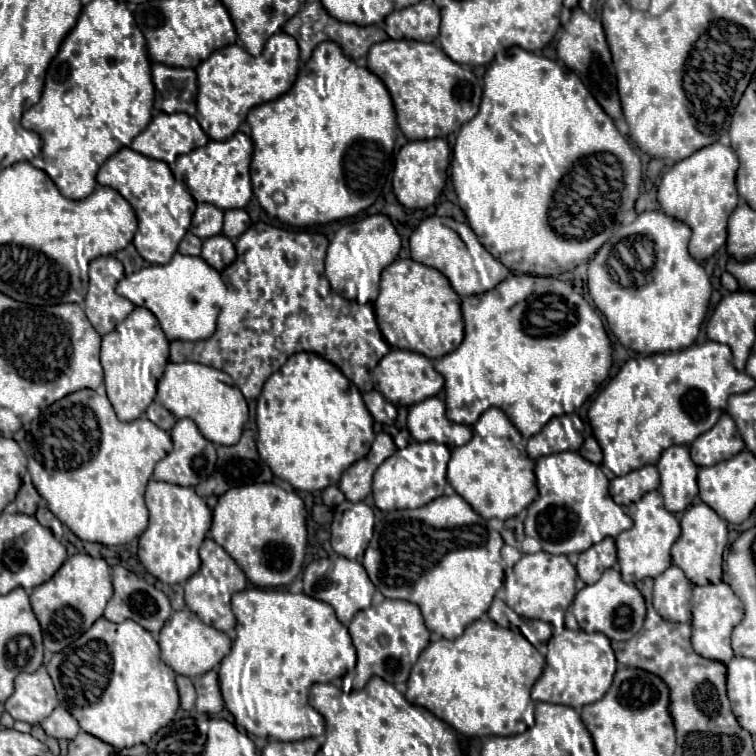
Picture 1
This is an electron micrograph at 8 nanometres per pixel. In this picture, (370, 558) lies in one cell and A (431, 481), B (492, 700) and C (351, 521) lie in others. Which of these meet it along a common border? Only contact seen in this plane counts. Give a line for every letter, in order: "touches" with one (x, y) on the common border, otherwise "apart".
A: touches (415, 507)
B: touches (462, 632)
C: touches (365, 549)

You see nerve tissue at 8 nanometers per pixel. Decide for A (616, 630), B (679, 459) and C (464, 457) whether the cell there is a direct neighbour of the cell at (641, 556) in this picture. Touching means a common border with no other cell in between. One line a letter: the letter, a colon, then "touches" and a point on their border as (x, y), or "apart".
A: touches (622, 578)
B: touches (664, 504)
C: apart

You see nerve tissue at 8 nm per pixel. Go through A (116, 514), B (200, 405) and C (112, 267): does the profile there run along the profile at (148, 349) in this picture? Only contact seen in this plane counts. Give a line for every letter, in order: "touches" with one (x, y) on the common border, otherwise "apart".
A: touches (115, 411)
B: touches (159, 379)
C: touches (118, 324)

